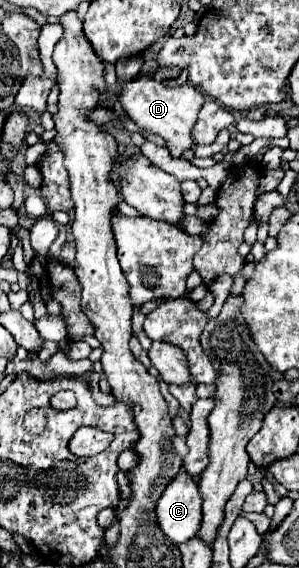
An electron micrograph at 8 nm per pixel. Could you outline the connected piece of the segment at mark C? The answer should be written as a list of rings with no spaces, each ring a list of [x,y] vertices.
[[[180,470],[180,474],[166,486],[156,506],[158,524],[162,532],[174,542],[182,544],[196,536],[202,518],[202,498],[196,480]]]

